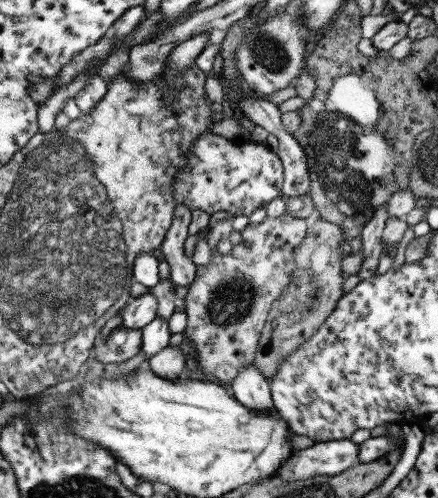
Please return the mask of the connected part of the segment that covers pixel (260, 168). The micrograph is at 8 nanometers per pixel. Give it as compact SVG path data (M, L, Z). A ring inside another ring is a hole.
M213 131L202 133L192 145L188 163L176 177L176 204L190 206L194 212L203 210L212 216L228 212L250 216L262 206L284 194L284 162L266 142L232 140Z

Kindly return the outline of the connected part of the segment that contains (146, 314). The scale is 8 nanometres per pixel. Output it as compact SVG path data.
M144 294L132 299L123 313L122 327L129 330L143 330L159 316L159 301L154 294Z

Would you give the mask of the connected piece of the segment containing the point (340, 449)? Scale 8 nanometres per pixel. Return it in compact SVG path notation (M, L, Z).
M350 439L330 440L299 449L272 478L300 482L314 476L336 476L359 462L360 448Z

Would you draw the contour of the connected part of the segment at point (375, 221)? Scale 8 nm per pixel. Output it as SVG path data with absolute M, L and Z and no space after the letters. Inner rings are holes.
M382 204L374 211L374 216L370 218L370 222L362 229L362 268L357 273L360 281L366 281L376 275L377 266L380 262L380 256L383 254L382 232L388 214L388 204Z

